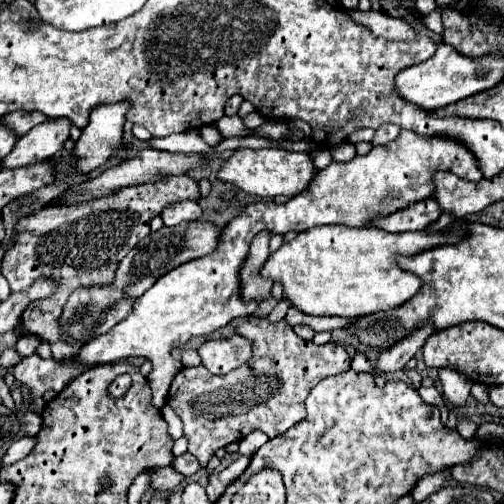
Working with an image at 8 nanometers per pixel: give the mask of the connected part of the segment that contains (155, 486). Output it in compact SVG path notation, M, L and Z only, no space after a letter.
M163 467L163 469L157 469L153 475L151 475L151 489L153 491L171 491L173 487L181 485L185 481L183 475L179 475L177 471L173 471L171 467Z

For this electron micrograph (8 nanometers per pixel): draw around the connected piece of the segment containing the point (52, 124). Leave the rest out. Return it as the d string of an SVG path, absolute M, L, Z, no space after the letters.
M67 117L47 119L45 123L33 127L27 135L19 137L13 151L3 159L1 167L25 167L35 161L43 161L53 157L63 149L69 139L71 121Z

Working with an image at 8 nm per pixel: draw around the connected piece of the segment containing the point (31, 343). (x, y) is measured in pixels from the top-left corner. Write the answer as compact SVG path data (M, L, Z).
M23 335L23 337L17 341L15 347L17 347L17 351L19 351L23 357L27 357L27 355L33 355L33 353L37 351L39 343L45 343L45 339L39 337L39 335Z

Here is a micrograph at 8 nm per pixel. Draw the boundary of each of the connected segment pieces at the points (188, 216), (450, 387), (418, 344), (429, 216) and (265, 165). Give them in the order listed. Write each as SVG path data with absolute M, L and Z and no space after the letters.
M191 199L171 203L161 213L161 219L165 225L179 225L183 221L197 221L199 217L201 217L201 207L197 201L191 201Z
M443 367L439 369L439 381L443 387L443 397L449 399L453 405L465 405L469 393L471 393L471 379L467 379L461 371L455 371L455 367Z
M423 327L423 331L415 331L415 335L407 335L407 339L403 339L403 343L395 343L395 347L389 347L387 351L383 351L379 355L379 361L375 365L377 371L383 373L393 373L405 367L405 363L415 357L415 353L423 347L425 339L435 333L433 327Z
M425 199L409 205L403 211L397 211L385 219L375 219L375 227L393 231L393 233L403 233L403 231L419 231L425 229L427 225L435 223L439 219L439 203L435 199Z
M235 149L233 155L225 161L219 169L217 179L233 183L235 187L243 189L245 193L259 195L259 197L295 197L307 189L311 179L315 177L313 161L307 153L289 153L283 149Z

